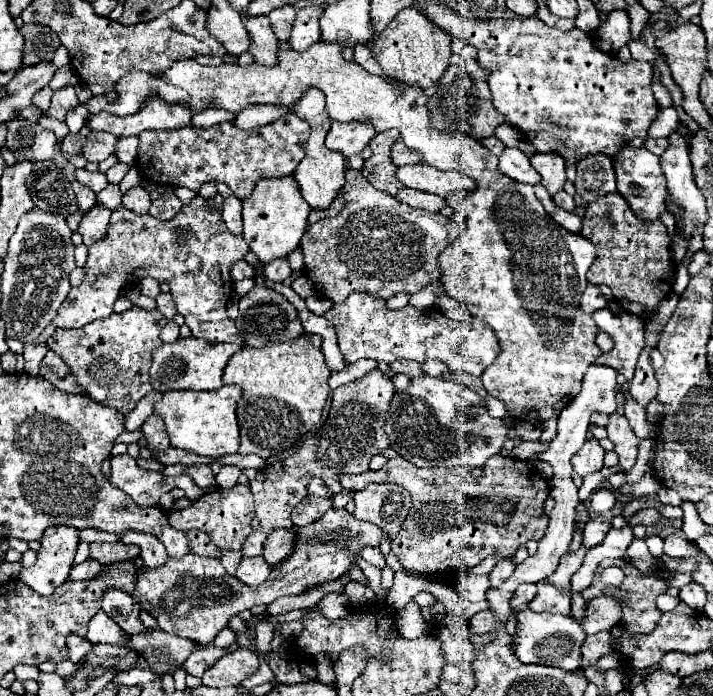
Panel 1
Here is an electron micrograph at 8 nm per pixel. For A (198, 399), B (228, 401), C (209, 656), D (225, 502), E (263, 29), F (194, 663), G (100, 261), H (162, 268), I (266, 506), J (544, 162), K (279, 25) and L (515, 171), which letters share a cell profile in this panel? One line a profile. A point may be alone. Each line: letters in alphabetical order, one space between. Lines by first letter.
A B
C F
D
E
G H
I
J
K
L

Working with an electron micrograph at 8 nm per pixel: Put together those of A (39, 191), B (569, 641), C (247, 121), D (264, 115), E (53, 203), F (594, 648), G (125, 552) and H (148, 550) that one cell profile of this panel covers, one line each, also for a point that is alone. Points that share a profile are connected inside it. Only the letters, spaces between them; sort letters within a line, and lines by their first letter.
A E
B
C D
F
G
H

